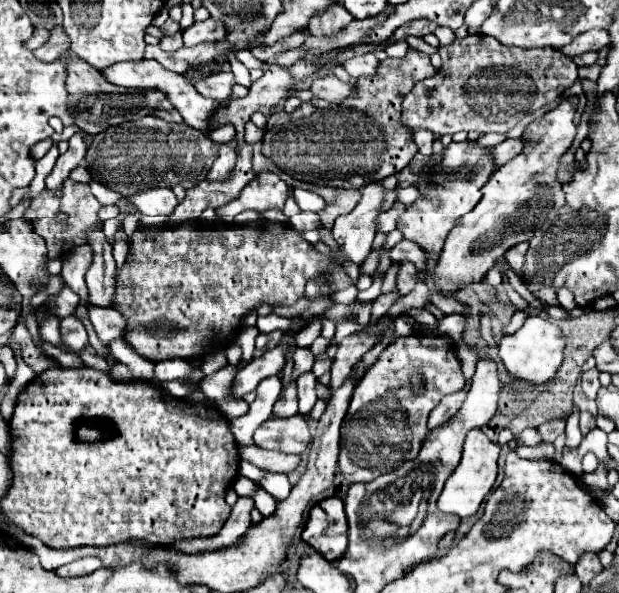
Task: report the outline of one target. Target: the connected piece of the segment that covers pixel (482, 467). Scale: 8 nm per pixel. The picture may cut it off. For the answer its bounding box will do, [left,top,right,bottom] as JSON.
[438,429,500,519]

